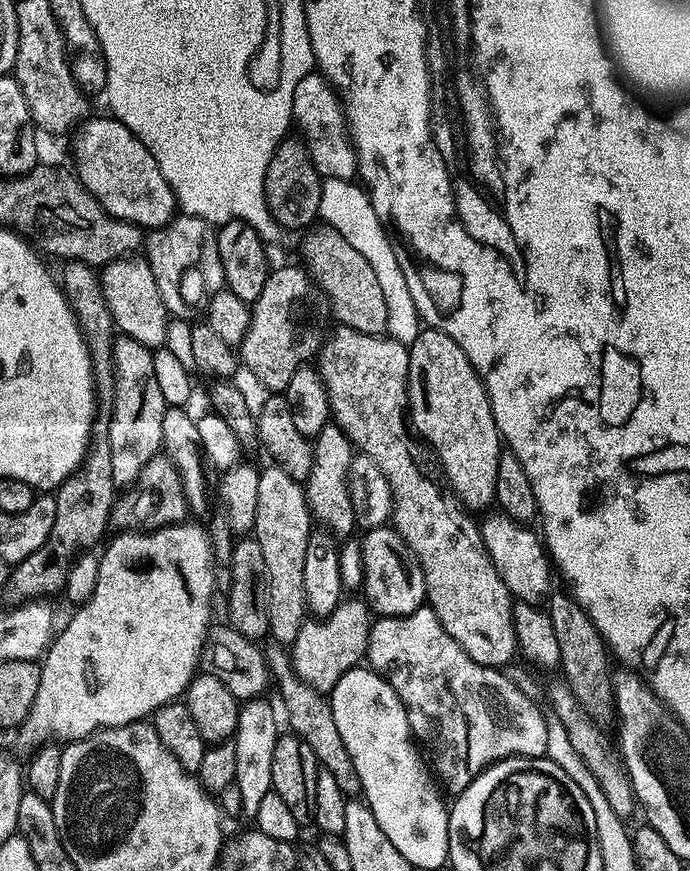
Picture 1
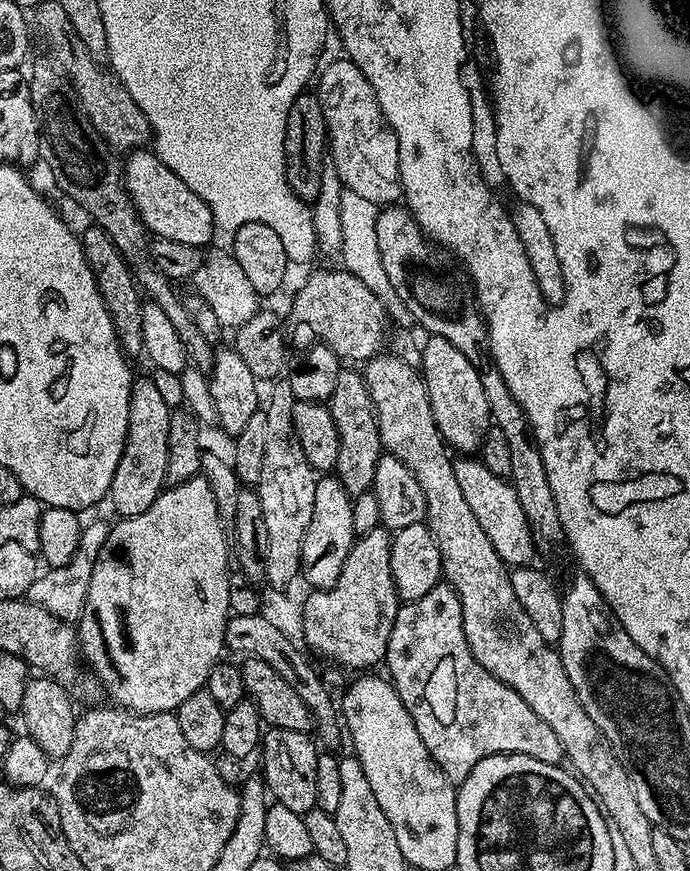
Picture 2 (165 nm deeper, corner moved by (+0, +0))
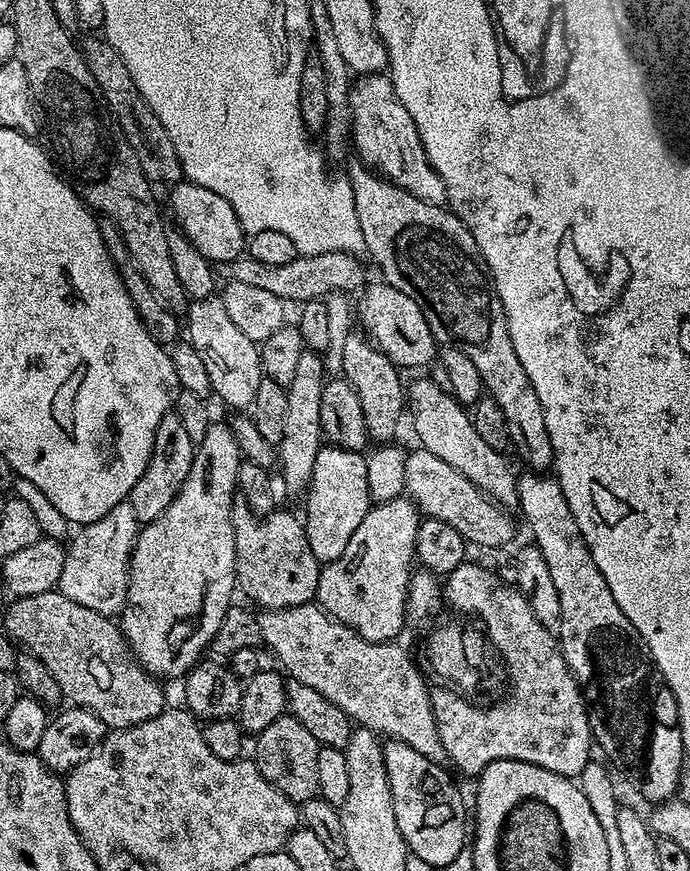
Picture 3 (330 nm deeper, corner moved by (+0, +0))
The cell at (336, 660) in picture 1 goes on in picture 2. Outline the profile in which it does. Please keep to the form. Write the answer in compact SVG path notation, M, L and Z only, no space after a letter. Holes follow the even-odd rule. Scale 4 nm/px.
M381 526L370 530L366 535L359 537L356 543L353 544L350 554L346 558L346 562L342 566L342 574L338 578L338 582L334 582L332 588L325 588L323 590L312 590L309 594L309 598L306 599L305 604L305 616L304 616L304 630L303 630L303 643L308 643L310 647L316 652L321 652L328 660L333 660L336 664L341 664L344 668L364 668L360 670L372 670L377 663L378 665L383 661L386 654L386 646L390 642L390 630L394 630L394 618L398 614L400 605L402 603L400 595L396 593L396 587L394 586L394 578L390 572L390 548L392 546L392 536L389 529Z

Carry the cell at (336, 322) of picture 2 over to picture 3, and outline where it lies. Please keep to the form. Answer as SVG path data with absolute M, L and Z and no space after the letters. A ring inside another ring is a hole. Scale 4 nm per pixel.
M387 282L379 283L369 283L358 296L358 324L364 335L401 370L424 368L431 360L433 363L438 356L438 345L418 302L414 302L410 294L402 294L402 290L390 286Z

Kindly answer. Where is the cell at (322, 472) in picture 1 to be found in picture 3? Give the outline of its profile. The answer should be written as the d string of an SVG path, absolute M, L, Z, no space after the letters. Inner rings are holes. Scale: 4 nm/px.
M353 330L343 347L341 373L343 379L358 390L358 402L362 402L362 418L366 418L369 441L377 445L395 441L400 415L403 417L406 412L406 384L400 381L401 369L390 362L386 353L378 351L363 331Z

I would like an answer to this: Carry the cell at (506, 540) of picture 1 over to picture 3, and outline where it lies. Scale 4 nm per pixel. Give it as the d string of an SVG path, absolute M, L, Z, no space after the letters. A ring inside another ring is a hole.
M416 380L406 388L406 412L412 415L412 428L416 431L419 447L438 454L442 462L454 466L458 474L466 474L490 499L501 506L512 506L517 503L517 473L512 473L505 453L494 446L486 446L482 434L474 430L469 409L461 404L451 391L439 388L432 380Z

